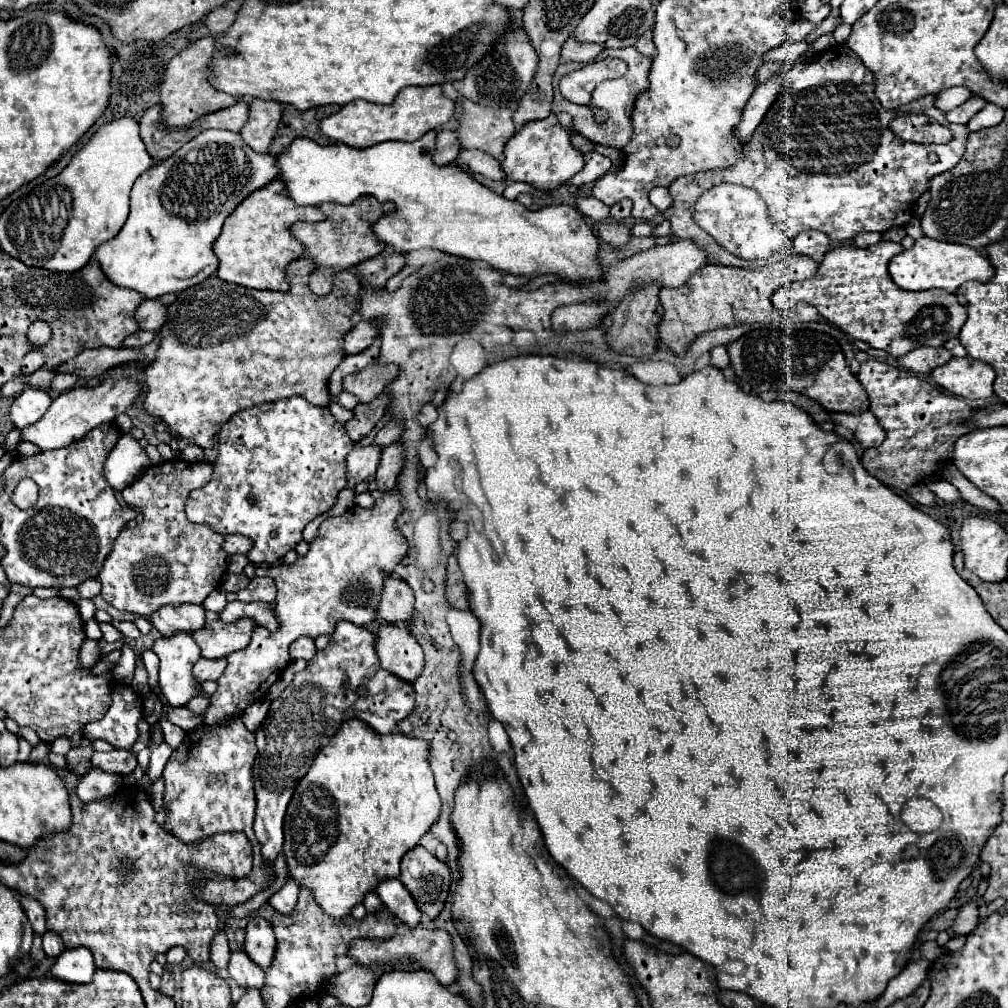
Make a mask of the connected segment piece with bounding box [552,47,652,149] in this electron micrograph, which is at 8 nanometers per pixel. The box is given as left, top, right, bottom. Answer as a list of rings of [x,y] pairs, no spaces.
[[[626,47],[626,49],[606,49],[602,51],[602,59],[604,57],[618,57],[622,59],[626,65],[628,65],[628,71],[624,77],[620,79],[612,79],[612,81],[602,81],[596,85],[594,89],[594,95],[592,95],[592,105],[600,107],[600,109],[606,109],[608,111],[608,119],[604,123],[598,123],[594,121],[594,115],[590,111],[590,107],[586,105],[576,105],[576,103],[570,103],[568,99],[562,97],[560,89],[558,89],[558,81],[568,75],[570,71],[578,69],[576,63],[562,63],[556,71],[554,71],[554,103],[552,103],[552,113],[560,113],[560,111],[566,111],[572,115],[572,127],[574,131],[578,131],[580,135],[584,135],[588,141],[592,143],[600,143],[600,145],[608,145],[608,147],[614,147],[614,149],[622,149],[626,147],[626,143],[630,141],[632,137],[632,109],[634,109],[634,101],[640,93],[644,93],[648,89],[648,81],[646,81],[646,75],[650,73],[650,59],[644,57],[642,53],[638,53],[634,47]]]

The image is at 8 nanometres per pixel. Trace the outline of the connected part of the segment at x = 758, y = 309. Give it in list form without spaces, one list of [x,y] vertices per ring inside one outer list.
[[[802,255],[788,257],[754,271],[724,265],[704,265],[682,287],[660,289],[660,303],[664,307],[660,339],[672,353],[684,355],[694,339],[716,327],[734,327],[742,323],[790,323],[798,313],[776,309],[770,301],[772,291],[780,285],[810,279],[816,275],[816,269],[818,263]]]

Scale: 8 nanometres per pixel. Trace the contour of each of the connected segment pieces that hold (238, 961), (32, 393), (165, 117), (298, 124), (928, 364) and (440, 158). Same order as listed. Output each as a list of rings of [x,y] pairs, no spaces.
[[[234,951],[230,955],[228,963],[230,977],[242,987],[242,989],[262,989],[264,987],[264,969],[258,967],[250,957],[244,955],[244,951]]]
[[[28,387],[14,399],[10,407],[10,419],[18,429],[26,429],[28,425],[34,425],[38,419],[42,419],[50,403],[52,397],[48,395],[48,391]]]
[[[202,37],[190,43],[182,53],[170,59],[166,65],[166,77],[160,87],[160,105],[162,105],[162,121],[166,127],[188,127],[192,121],[200,119],[202,115],[226,109],[234,105],[238,99],[226,93],[216,91],[208,83],[208,63],[214,55],[214,39]]]
[[[286,105],[278,135],[276,135],[274,143],[270,145],[270,155],[280,155],[298,137],[312,139],[314,143],[320,143],[320,145],[334,143],[318,131],[318,125],[322,119],[334,115],[336,111],[340,111],[340,105],[324,105],[324,107],[316,107],[316,109],[308,109],[308,111],[298,111],[296,107]]]
[[[918,347],[902,357],[898,357],[898,363],[912,371],[912,373],[932,373],[936,367],[948,363],[952,353],[946,347]]]
[[[440,131],[436,139],[436,153],[434,153],[434,163],[436,165],[448,165],[454,163],[458,157],[460,147],[458,147],[458,135],[454,131]]]

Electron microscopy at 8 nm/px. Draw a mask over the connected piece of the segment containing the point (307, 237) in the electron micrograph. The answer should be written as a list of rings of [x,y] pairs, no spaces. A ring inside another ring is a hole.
[[[364,195],[358,197],[352,205],[338,205],[338,203],[322,203],[320,211],[326,215],[322,223],[296,223],[292,227],[292,235],[304,243],[306,255],[314,259],[318,271],[310,275],[310,289],[318,295],[328,295],[332,289],[332,279],[338,271],[350,269],[366,259],[372,259],[384,251],[384,243],[374,235],[372,227],[382,217],[394,211],[392,203],[380,203],[378,199]],[[362,203],[366,203],[366,213],[362,211]]]

